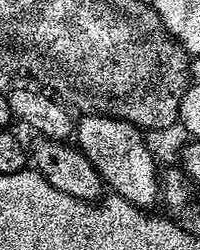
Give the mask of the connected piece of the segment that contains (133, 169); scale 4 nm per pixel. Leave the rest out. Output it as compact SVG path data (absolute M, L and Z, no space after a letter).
M88 112L84 119L77 121L74 126L74 142L78 149L94 164L100 173L105 187L116 193L120 198L130 200L130 204L141 208L152 208L158 202L161 193L160 186L156 183L156 169L158 163L148 151L144 143L144 134L141 127L125 122L123 118L114 118L107 114Z

